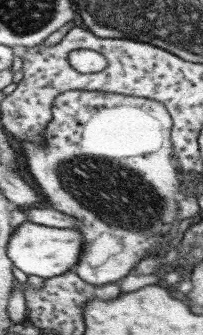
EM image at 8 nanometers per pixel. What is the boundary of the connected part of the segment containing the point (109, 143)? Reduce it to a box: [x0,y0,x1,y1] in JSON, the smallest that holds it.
[17,89,181,285]

